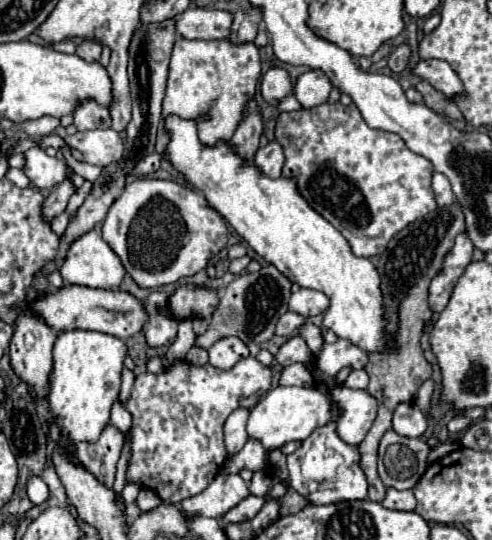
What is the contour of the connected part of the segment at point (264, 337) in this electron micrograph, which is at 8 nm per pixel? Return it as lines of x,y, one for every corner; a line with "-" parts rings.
264,265
256,273
236,277
224,291
218,293
218,307
212,313
206,333
196,337
196,345
208,349
214,341
230,335
240,337
246,343
264,343
272,339
278,317
288,311
290,287
292,283
286,277
282,277
282,273
278,273
278,269
274,269
272,265

